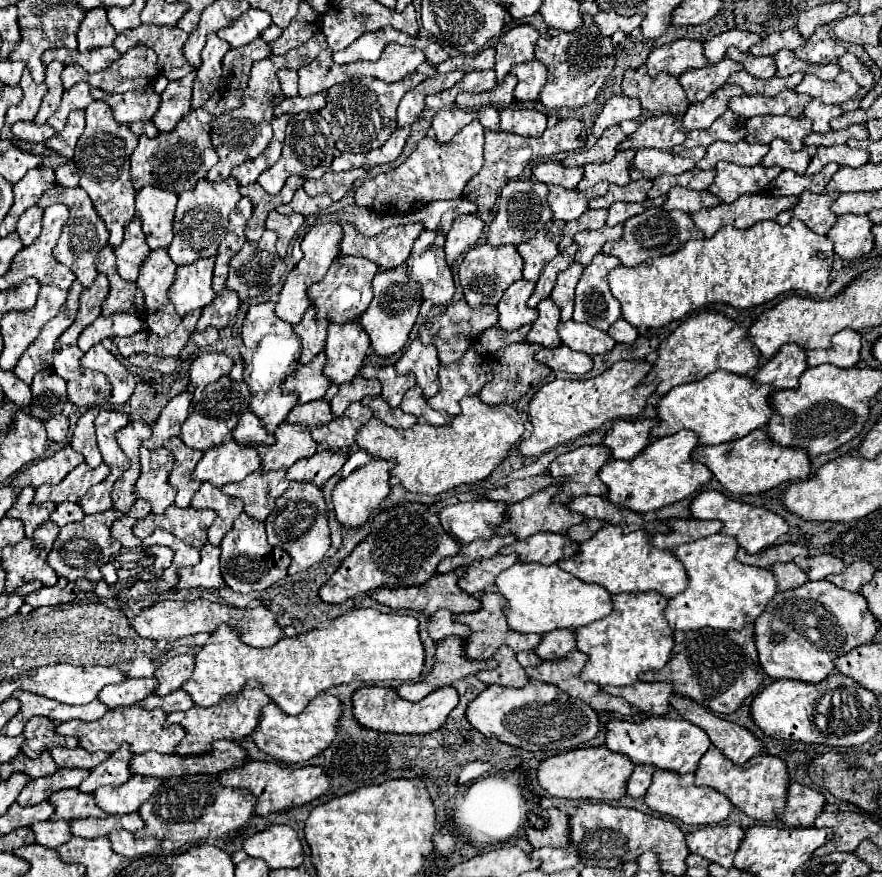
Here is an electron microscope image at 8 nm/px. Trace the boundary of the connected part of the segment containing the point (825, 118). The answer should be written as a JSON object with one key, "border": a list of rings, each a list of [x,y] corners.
{"border":[[[811,99],[807,103],[803,115],[813,121],[813,131],[815,133],[827,133],[831,129],[829,121],[835,119],[835,117],[841,117],[843,111],[841,111],[839,105],[827,105],[821,99]]]}

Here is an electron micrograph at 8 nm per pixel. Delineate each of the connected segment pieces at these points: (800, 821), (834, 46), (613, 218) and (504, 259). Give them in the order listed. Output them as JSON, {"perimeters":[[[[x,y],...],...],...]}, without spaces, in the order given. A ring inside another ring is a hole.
{"perimeters":[[[[793,783],[787,789],[785,811],[777,815],[777,819],[787,827],[811,827],[815,817],[823,811],[823,805],[825,797],[819,791]]],[[[819,25],[815,33],[807,39],[807,43],[803,47],[797,47],[793,53],[801,61],[823,65],[823,63],[835,63],[845,53],[845,47],[827,31],[827,27]]],[[[653,199],[653,201],[645,201],[645,203],[625,203],[625,201],[617,201],[609,207],[609,217],[607,217],[607,225],[619,225],[619,223],[625,223],[629,217],[637,215],[637,213],[643,213],[647,207],[653,207],[653,205],[659,205],[659,199]]],[[[489,243],[475,245],[459,265],[459,281],[465,291],[467,303],[473,307],[479,307],[483,303],[497,305],[501,301],[505,289],[523,277],[521,269],[523,269],[523,259],[517,253],[515,245],[503,245],[503,247],[493,247]]]]}

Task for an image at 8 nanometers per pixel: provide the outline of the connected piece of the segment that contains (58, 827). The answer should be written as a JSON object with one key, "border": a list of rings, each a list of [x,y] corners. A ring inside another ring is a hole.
{"border":[[[41,821],[29,825],[29,829],[35,833],[35,843],[49,849],[59,847],[73,837],[69,831],[69,821]]]}

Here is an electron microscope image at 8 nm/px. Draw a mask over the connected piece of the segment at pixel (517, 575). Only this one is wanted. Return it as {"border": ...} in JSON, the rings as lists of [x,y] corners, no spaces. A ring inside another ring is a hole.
{"border":[[[515,563],[505,569],[495,579],[495,587],[505,597],[507,609],[507,625],[517,633],[549,633],[553,629],[577,629],[599,621],[609,615],[613,609],[611,595],[607,589],[595,583],[585,583],[567,571],[559,569],[559,565],[539,565],[539,563]]]}

